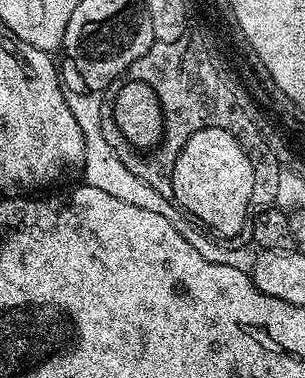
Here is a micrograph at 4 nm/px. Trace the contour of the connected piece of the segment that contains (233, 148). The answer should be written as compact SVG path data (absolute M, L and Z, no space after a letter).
M222 127L199 129L198 132L192 133L176 157L170 191L176 204L197 223L204 225L209 231L214 230L212 232L219 237L226 237L223 238L226 240L234 240L232 238L236 237L243 228L245 231L250 216L248 208L250 209L252 204L252 165L241 139L238 140L233 134L231 129Z

